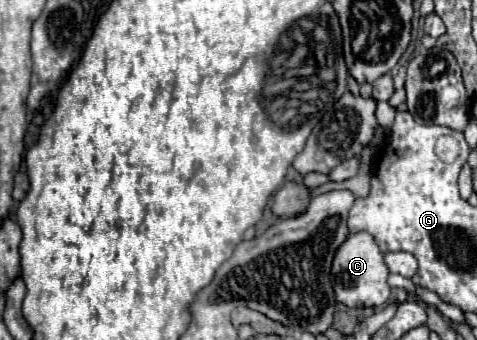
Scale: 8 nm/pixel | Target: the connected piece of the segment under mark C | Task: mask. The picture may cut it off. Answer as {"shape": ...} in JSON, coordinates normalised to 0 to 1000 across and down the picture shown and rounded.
{"shape":[[[746,682],[725,700],[696,771],[696,824],[704,882],[730,906],[792,906],[805,900],[818,876],[813,841],[818,794],[805,771],[805,747],[797,741],[788,706],[771,682]]]}

